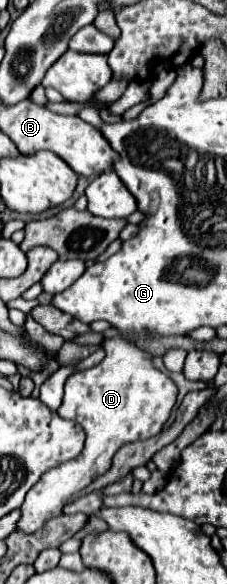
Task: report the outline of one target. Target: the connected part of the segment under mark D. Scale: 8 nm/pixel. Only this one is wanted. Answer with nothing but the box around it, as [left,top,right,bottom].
[17,337,177,533]

